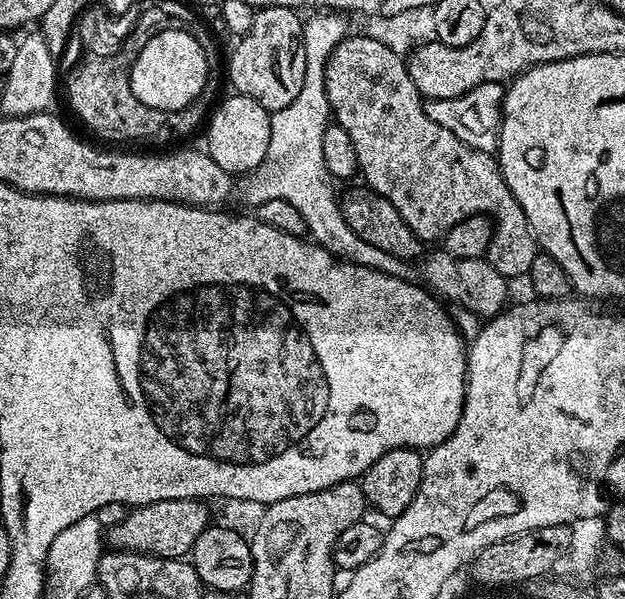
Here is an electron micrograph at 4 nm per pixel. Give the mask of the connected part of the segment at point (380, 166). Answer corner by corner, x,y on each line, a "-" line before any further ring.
346,35
329,54
324,76
330,115
349,134
349,142
357,150
359,172
367,179
366,187
381,194
381,198
389,198
410,228
419,228
419,188
427,192
427,176
447,172
447,168
475,168
475,184
483,188
479,204
485,204
490,195
497,202
493,215
495,239
489,242
485,258
502,276
528,275
537,253
535,236
517,198
506,195
500,183
503,176
491,172
491,168
499,167
498,159
492,153
465,146
461,138
437,126
425,114
424,97
413,86
402,55
371,38

